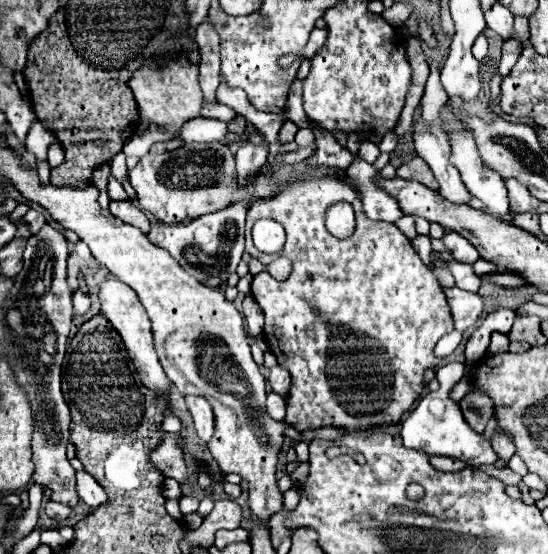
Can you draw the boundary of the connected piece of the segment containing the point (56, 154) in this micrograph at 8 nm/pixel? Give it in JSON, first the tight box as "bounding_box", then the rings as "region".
{"bounding_box":[49,140,63,168],"region":[[[55,140],[55,142],[51,144],[51,148],[49,148],[49,166],[55,168],[55,166],[61,164],[61,160],[63,160],[63,148],[61,148],[61,144]]]}

